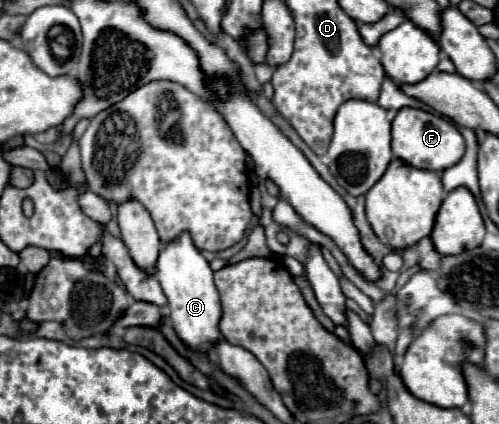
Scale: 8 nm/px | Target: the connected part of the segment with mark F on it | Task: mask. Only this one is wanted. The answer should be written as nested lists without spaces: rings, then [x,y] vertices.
[[[413,107],[399,109],[393,119],[391,137],[393,137],[391,139],[393,155],[397,159],[403,159],[407,165],[417,167],[417,169],[443,171],[449,165],[455,165],[465,153],[465,139],[461,137],[457,127],[449,119],[445,119],[443,115],[423,111],[423,109],[413,109]]]

